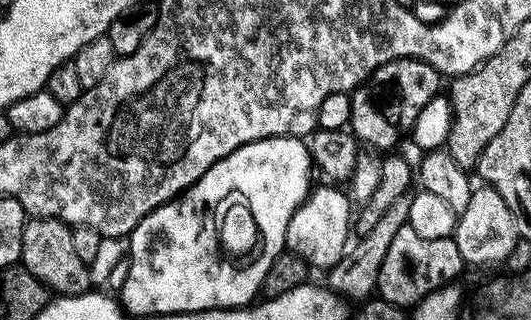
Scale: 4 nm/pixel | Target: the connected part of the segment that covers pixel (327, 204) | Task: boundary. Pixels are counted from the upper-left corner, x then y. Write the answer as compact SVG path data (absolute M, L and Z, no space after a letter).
M316 186L308 194L307 200L295 210L295 216L289 221L287 230L286 250L303 259L311 269L337 266L349 247L347 234L350 236L353 231L353 207L351 211L350 201L339 192L342 190L338 186L327 186L331 187Z

